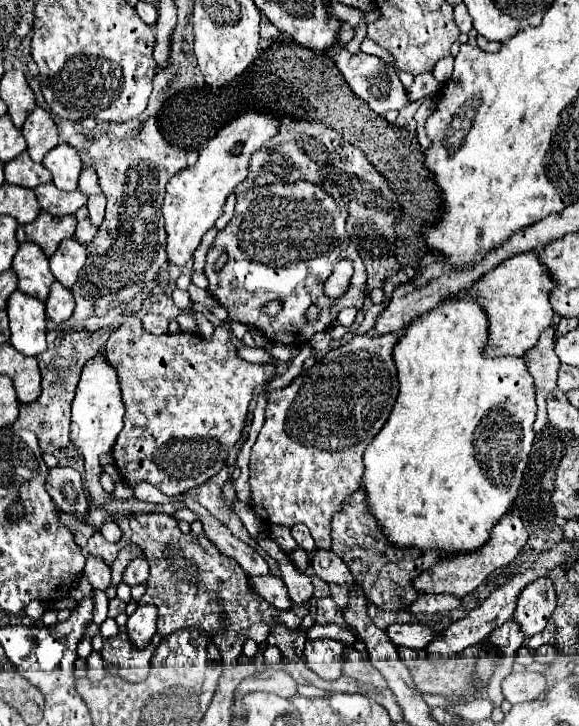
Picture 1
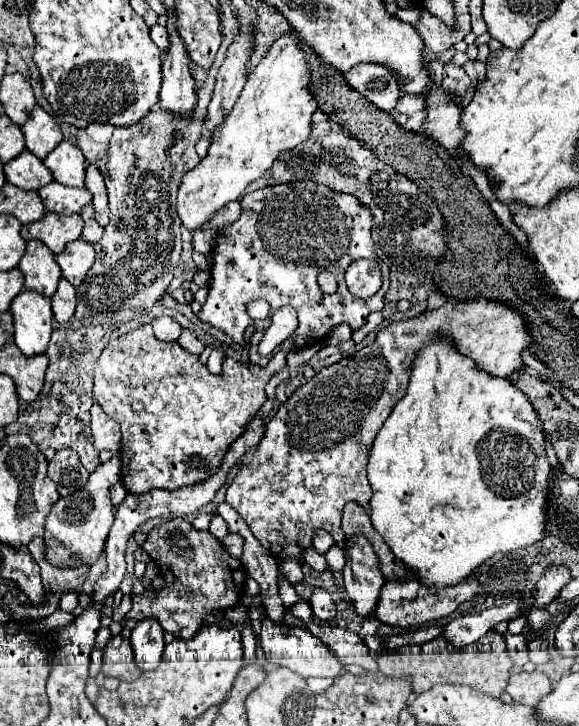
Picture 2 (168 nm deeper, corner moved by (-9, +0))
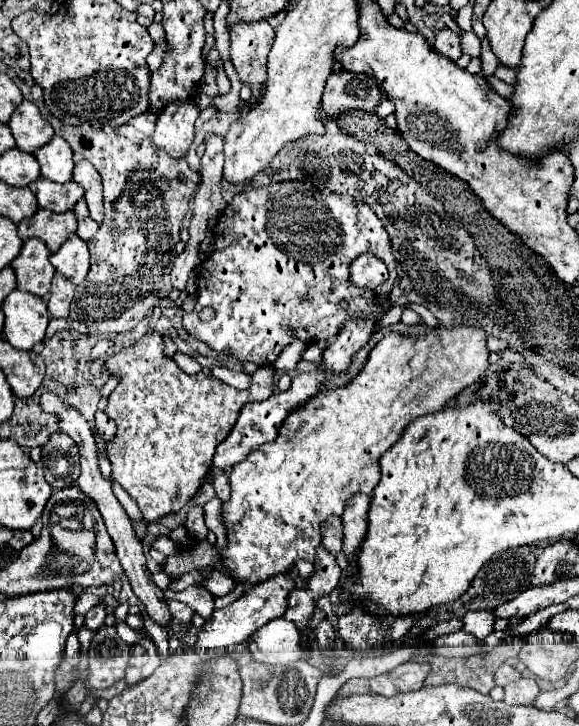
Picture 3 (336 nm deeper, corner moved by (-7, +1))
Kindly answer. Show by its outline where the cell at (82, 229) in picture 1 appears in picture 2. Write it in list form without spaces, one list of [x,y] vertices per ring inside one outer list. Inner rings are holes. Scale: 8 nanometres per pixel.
[[[86,204],[84,208],[82,208],[82,218],[84,218],[84,230],[82,230],[82,238],[86,240],[86,242],[90,242],[90,244],[96,244],[100,238],[102,238],[102,234],[104,234],[104,228],[102,226],[98,226],[98,222],[94,220],[94,210],[92,210],[92,206],[90,204]]]

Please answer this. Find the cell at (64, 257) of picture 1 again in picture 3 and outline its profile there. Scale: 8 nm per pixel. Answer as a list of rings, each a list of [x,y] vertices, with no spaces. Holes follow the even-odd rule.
[[[72,235],[56,253],[50,255],[50,263],[74,285],[82,283],[90,269],[90,255],[86,241],[82,241],[78,235]]]

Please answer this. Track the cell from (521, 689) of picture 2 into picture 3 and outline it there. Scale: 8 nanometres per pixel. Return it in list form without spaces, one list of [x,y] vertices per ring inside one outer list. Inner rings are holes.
[[[520,677],[504,685],[504,701],[508,705],[532,705],[534,699],[540,695],[540,687],[534,677]]]

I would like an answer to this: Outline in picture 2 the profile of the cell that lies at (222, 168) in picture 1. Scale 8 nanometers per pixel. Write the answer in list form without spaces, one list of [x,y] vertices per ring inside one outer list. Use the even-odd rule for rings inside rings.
[[[292,30],[270,46],[268,54],[248,76],[232,112],[214,132],[206,158],[184,176],[178,190],[178,216],[190,232],[200,230],[200,224],[208,222],[216,210],[238,200],[250,182],[272,168],[282,150],[294,148],[310,136],[312,114],[318,104],[310,92],[308,58],[300,42],[298,32]]]

